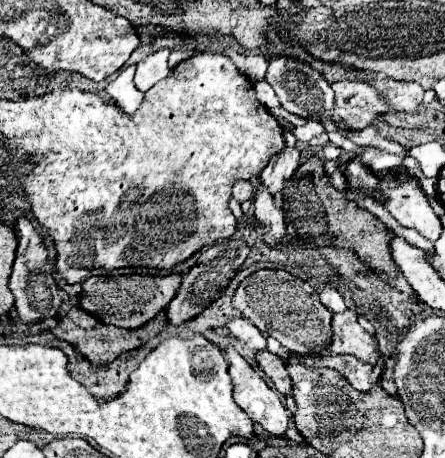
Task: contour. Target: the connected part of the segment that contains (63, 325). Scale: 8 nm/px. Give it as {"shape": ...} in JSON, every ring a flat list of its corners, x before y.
{"shape":[[80,304,72,306,70,312,66,312,62,318,58,318,58,324,56,328,52,328,52,332,74,344,76,350,88,358,92,364,100,366,100,364,106,364,106,362,112,362,116,356,120,356,122,352,128,352,128,350,134,350,138,346,144,346,150,338,154,338,164,326,168,324,168,318,166,318,166,310,162,310,160,314,156,314,156,318,152,318,150,322,146,322,144,326,136,328,136,330,120,330,118,326,104,326,98,318,92,318,92,314,84,314,84,310,80,310]]}

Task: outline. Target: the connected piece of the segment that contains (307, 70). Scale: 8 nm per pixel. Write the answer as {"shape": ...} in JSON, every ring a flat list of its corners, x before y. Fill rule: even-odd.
{"shape":[[270,56,266,80,274,88,284,110,288,110,296,116,302,116,302,118,328,120,330,110,334,108,334,90,322,78,322,74,318,70,314,70,312,66,308,66,306,62,300,62,298,58,290,58,290,56]]}

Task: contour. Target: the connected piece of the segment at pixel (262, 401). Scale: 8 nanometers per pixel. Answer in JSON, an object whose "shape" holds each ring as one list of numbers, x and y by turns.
{"shape":[[232,344,226,346,224,350,226,362,228,362,228,372,234,384,234,402,254,420,260,422,262,428,272,434,272,436,286,436,286,428,288,428,288,410,284,408,284,404,280,402,280,396,276,392,272,392,266,382,262,380,262,376,236,352,236,348]]}

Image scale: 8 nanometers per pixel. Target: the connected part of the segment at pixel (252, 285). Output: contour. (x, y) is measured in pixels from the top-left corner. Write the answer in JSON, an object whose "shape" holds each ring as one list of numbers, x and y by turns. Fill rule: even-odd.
{"shape":[[262,268,244,278,234,292,234,306,260,328,264,336,276,338,284,348,296,354,320,354,332,340,332,312,320,302,318,292,286,270]]}

